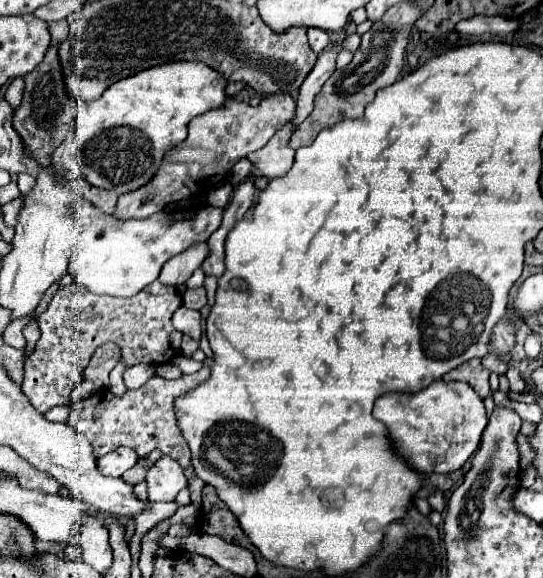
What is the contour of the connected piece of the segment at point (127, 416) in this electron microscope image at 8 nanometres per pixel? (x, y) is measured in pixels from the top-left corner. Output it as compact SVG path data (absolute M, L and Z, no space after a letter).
M202 367L198 373L182 375L180 379L164 379L152 377L140 389L126 391L122 397L106 391L96 391L78 403L72 403L72 413L68 425L72 425L78 433L82 433L94 447L94 455L102 457L122 445L134 449L138 457L148 455L154 449L160 449L164 455L176 459L182 467L192 465L192 451L184 441L180 427L176 427L176 409L174 401L184 393L196 389L196 385L204 383L210 377L210 367Z

